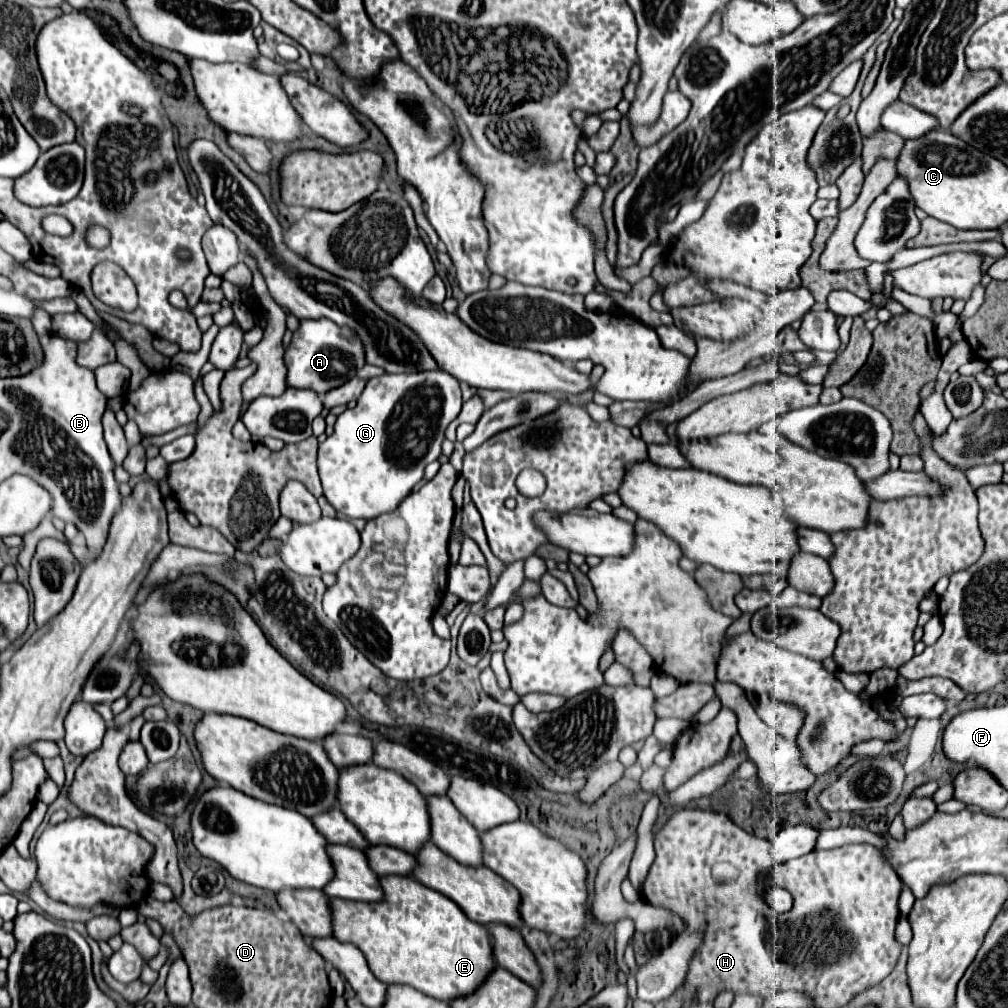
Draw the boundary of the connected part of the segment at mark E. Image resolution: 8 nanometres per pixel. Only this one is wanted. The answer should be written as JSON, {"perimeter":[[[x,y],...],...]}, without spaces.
{"perimeter":[[[385,877],[381,883],[385,891],[385,901],[381,903],[331,899],[335,939],[359,947],[365,953],[373,975],[387,985],[409,985],[447,1003],[475,993],[495,969],[495,955],[487,927],[471,921],[449,897],[439,895],[439,891],[433,891],[411,877]]]}

